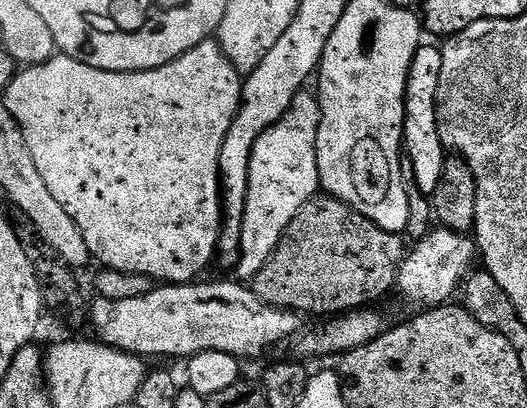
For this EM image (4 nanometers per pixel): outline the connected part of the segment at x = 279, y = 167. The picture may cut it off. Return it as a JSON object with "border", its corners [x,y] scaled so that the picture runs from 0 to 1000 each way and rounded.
{"border":[[[577,223],[564,230],[548,272],[510,311],[480,350],[480,380],[472,390],[472,478],[465,498],[465,537],[457,556],[457,615],[454,640],[442,652],[442,669],[455,691],[482,691],[484,679],[503,654],[503,645],[518,625],[518,615],[533,596],[548,547],[556,547],[556,527],[579,507],[586,485],[607,471],[605,422],[602,419],[602,321],[609,301],[609,262],[605,240],[596,225]]]}

